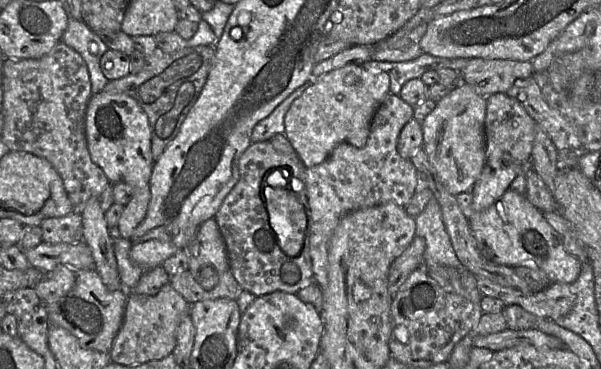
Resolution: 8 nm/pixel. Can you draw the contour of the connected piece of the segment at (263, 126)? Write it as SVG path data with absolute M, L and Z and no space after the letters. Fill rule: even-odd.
M316 79L297 88L268 117L258 122L252 131L251 143L270 140L276 134L285 134L284 118L291 104L315 81Z

